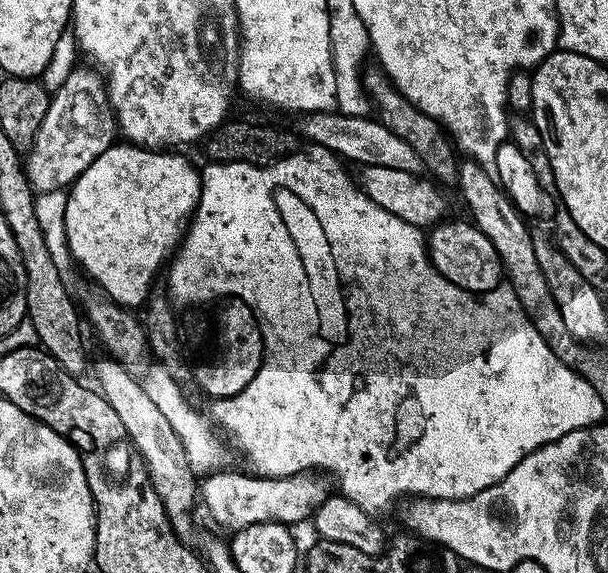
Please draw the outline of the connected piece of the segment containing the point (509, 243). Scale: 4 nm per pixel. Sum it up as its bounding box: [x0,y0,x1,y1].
[456,160,565,338]

